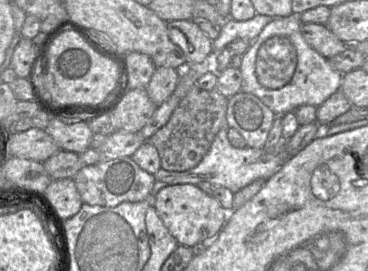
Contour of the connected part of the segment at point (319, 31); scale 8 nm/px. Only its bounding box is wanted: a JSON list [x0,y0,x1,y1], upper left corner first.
[301,23,346,59]

